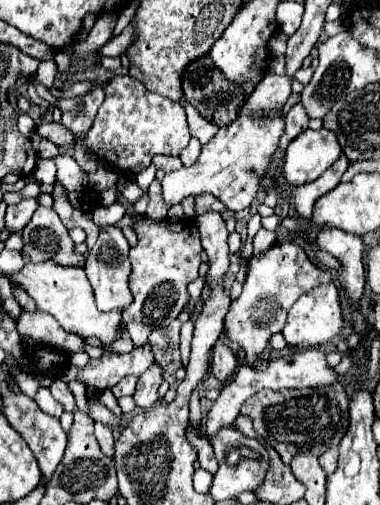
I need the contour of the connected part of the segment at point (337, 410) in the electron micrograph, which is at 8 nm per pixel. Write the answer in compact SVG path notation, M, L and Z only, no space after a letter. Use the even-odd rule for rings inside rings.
M332 383L332 387L310 389L262 389L242 405L240 413L252 419L254 431L268 445L272 445L288 465L296 453L320 457L320 453L324 453L328 447L338 447L348 429L348 395L340 383Z

